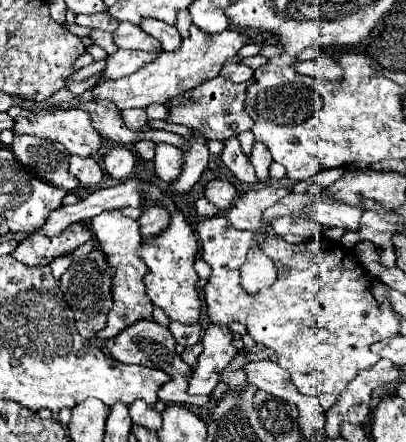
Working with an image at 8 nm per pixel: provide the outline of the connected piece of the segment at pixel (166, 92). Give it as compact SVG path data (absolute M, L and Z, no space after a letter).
M191 26L191 36L181 42L175 52L163 52L155 62L147 64L145 68L117 80L99 82L91 92L93 100L109 100L119 110L125 108L147 108L149 104L165 104L173 96L195 88L197 84L219 76L219 70L225 62L239 62L237 52L247 44L247 38L237 30L225 30L221 34L203 34L197 26Z

